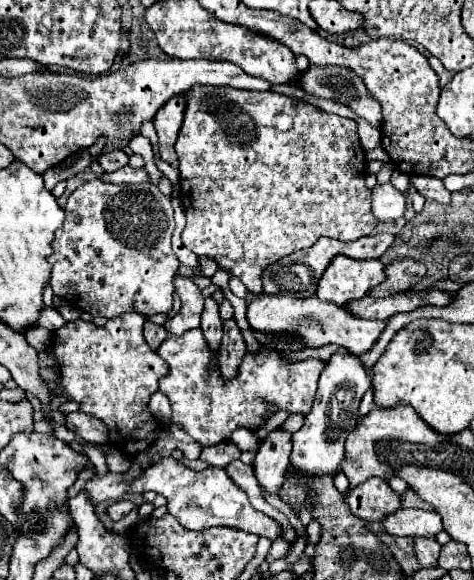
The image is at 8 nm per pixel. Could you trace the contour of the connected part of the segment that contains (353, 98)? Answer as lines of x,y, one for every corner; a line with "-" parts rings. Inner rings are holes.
312,67
300,73
300,87
308,95
332,99
348,105
358,117
366,119
374,129
384,125
380,103
368,95
364,79
346,67

